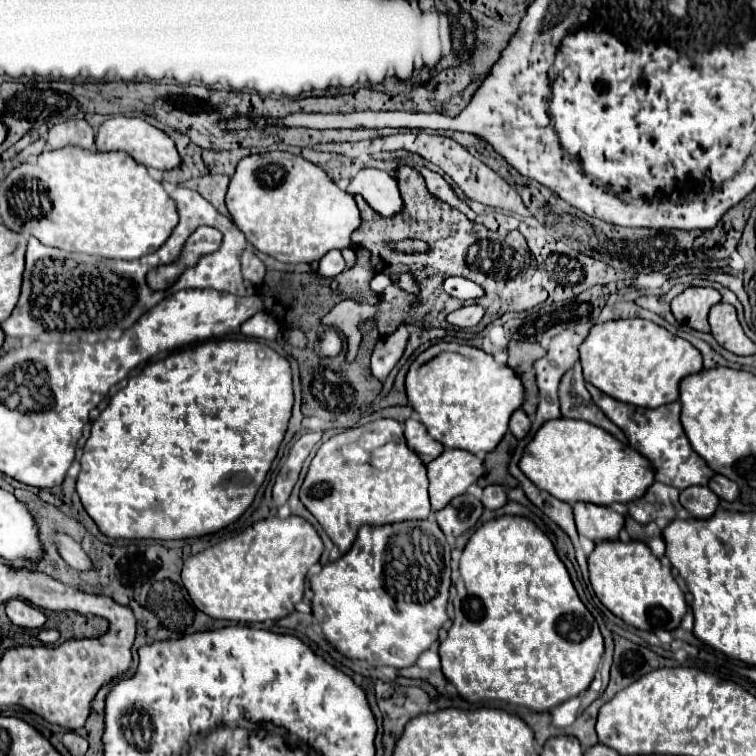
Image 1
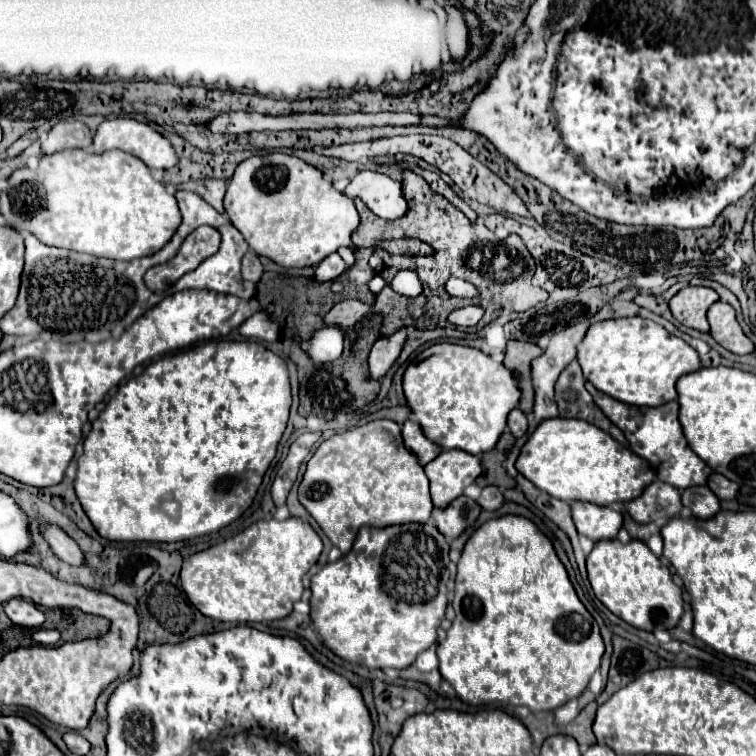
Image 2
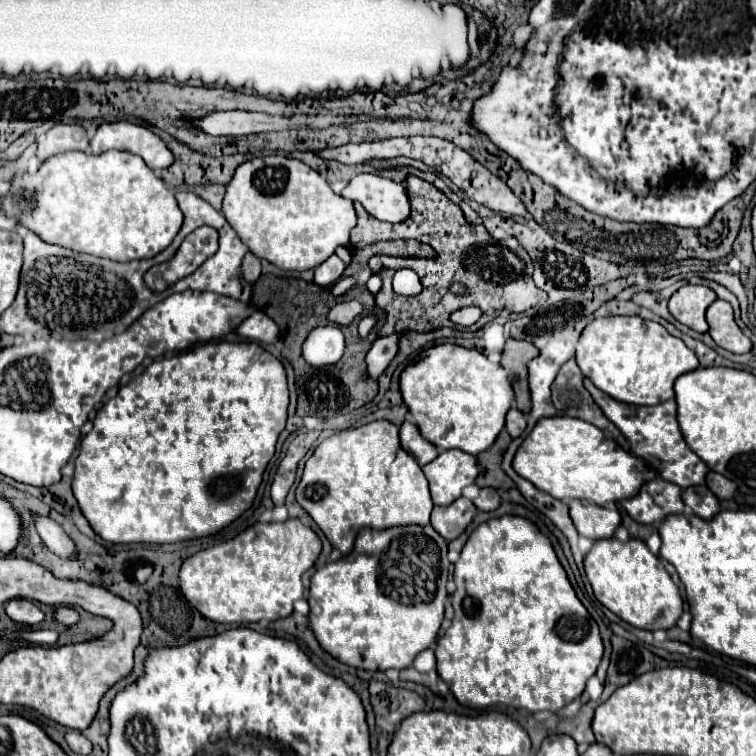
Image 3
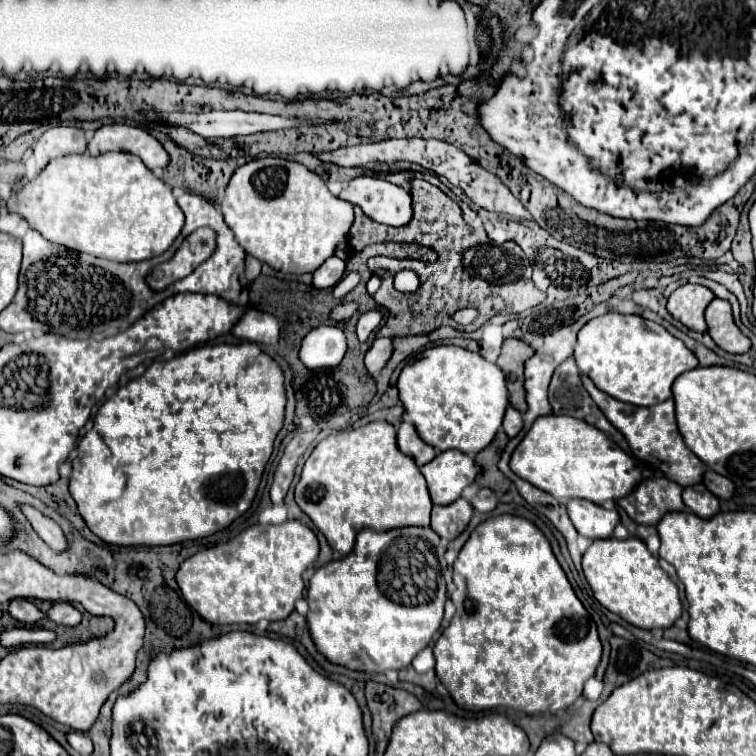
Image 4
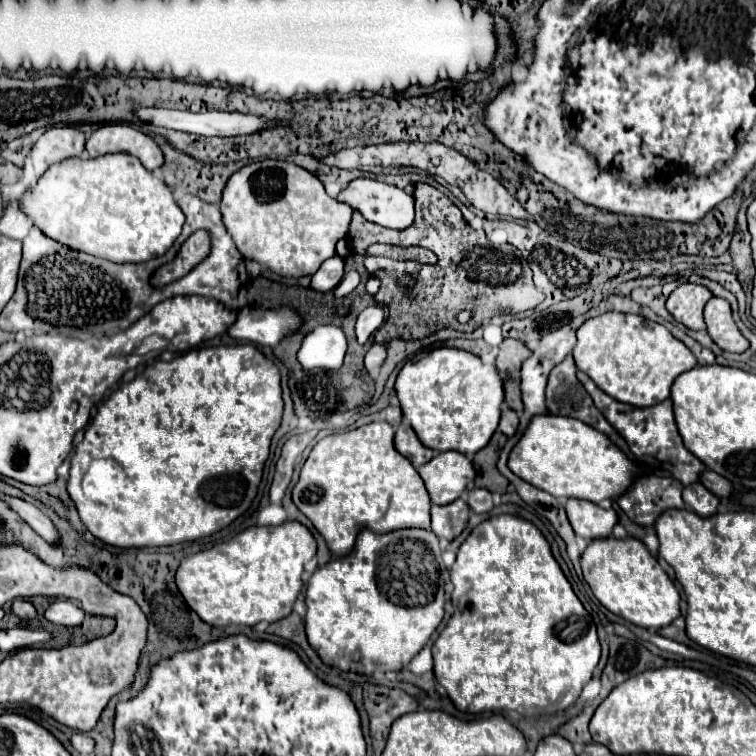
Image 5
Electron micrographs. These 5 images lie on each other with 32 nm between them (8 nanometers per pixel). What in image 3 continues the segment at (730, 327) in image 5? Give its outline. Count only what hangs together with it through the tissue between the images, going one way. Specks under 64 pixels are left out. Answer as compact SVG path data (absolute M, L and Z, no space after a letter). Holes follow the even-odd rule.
M716 300L706 312L706 320L710 324L710 336L724 350L734 354L746 354L752 350L752 342L734 322L734 310L728 302Z

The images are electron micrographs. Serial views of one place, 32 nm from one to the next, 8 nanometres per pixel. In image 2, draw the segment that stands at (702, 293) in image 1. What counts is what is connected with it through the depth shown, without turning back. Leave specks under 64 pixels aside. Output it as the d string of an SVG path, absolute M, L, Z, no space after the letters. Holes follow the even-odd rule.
M686 286L670 300L670 310L672 310L672 316L680 324L700 330L700 332L708 332L710 328L708 328L706 312L718 300L720 300L720 296L712 288Z

